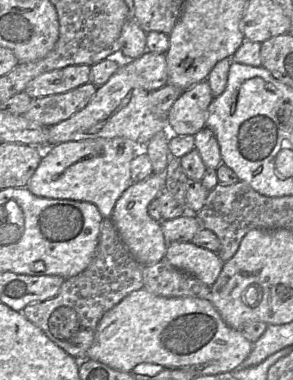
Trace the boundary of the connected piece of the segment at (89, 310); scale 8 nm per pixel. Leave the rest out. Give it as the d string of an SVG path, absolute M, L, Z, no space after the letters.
M103 219L98 245L87 268L78 275L65 279L55 297L31 303L21 312L53 343L81 361L86 359L87 351L94 341L96 327L103 315L128 294L143 288L143 268L127 250L112 220Z

